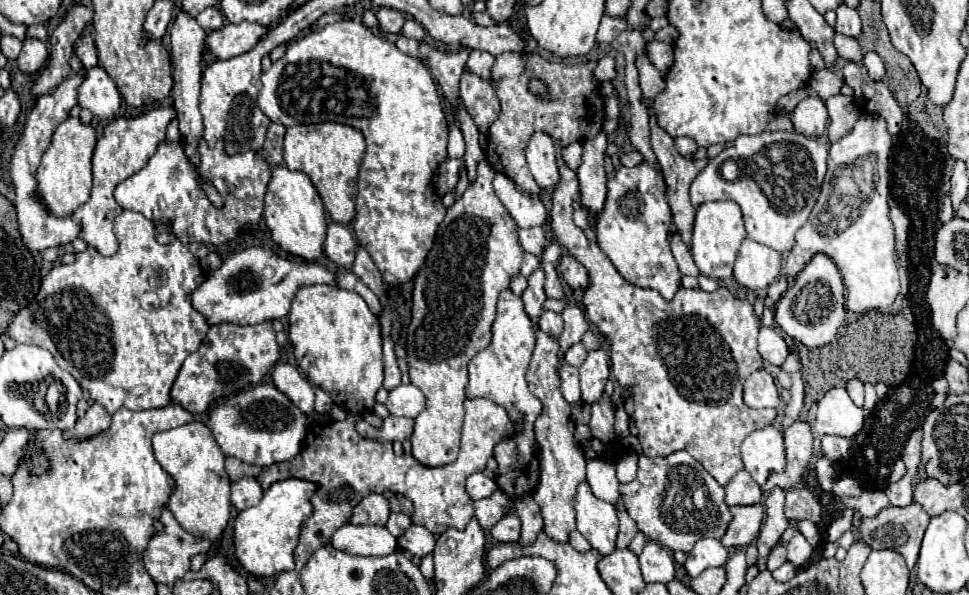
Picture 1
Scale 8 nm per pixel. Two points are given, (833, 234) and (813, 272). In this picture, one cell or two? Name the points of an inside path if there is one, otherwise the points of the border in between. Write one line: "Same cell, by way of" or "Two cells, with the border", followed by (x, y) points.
Two cells, with the border (791, 279), (805, 268), (815, 254), (826, 254), (833, 260), (835, 266), (837, 266), (842, 274), (847, 310)

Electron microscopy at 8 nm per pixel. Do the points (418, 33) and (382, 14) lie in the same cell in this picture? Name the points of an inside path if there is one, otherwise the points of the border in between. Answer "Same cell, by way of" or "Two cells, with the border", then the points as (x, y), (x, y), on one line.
Two cells, with the border (400, 33), (407, 16)

